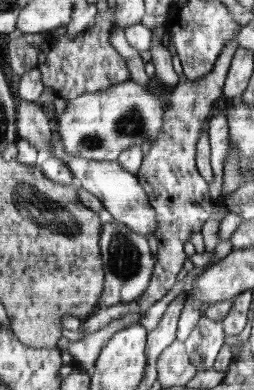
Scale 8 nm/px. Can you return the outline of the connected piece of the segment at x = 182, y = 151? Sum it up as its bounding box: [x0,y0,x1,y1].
[82,39,238,337]

